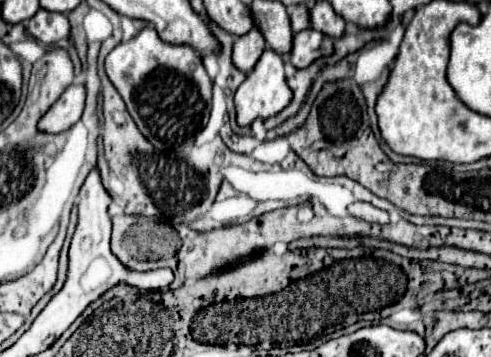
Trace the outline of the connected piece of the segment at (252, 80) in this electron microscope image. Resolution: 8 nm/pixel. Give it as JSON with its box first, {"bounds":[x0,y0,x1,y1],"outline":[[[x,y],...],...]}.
{"bounds":[235,47,291,125],"outline":[[[265,47],[263,55],[259,57],[257,65],[253,67],[253,71],[247,73],[247,79],[239,85],[239,89],[235,91],[235,109],[237,109],[237,123],[243,125],[251,125],[257,117],[259,119],[267,119],[273,117],[275,113],[279,113],[281,109],[285,109],[291,101],[291,89],[285,81],[285,73],[283,73],[283,59],[279,53],[275,53],[273,49]]]}

